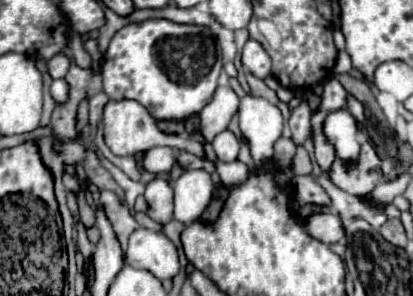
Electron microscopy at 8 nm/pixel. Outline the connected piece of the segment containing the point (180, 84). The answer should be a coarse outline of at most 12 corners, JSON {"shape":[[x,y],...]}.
{"shape":[[149,18],[113,34],[103,92],[155,120],[211,100],[209,26]]}

